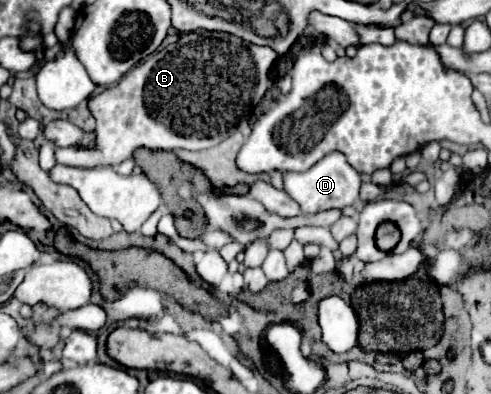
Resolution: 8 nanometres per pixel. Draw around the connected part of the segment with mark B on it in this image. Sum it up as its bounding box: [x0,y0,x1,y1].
[57,32,278,168]

